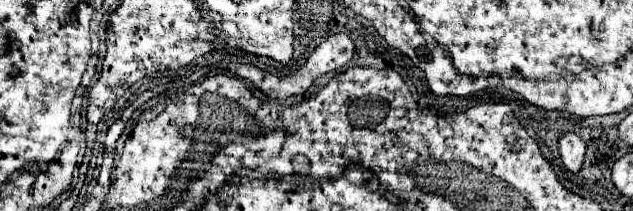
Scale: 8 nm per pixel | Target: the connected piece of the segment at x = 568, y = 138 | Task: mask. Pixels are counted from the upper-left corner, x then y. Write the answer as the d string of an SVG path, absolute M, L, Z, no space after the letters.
M566 132L560 140L560 158L562 164L566 168L568 174L576 174L580 172L580 166L584 162L584 152L586 152L586 144L582 142L582 138L574 132Z

